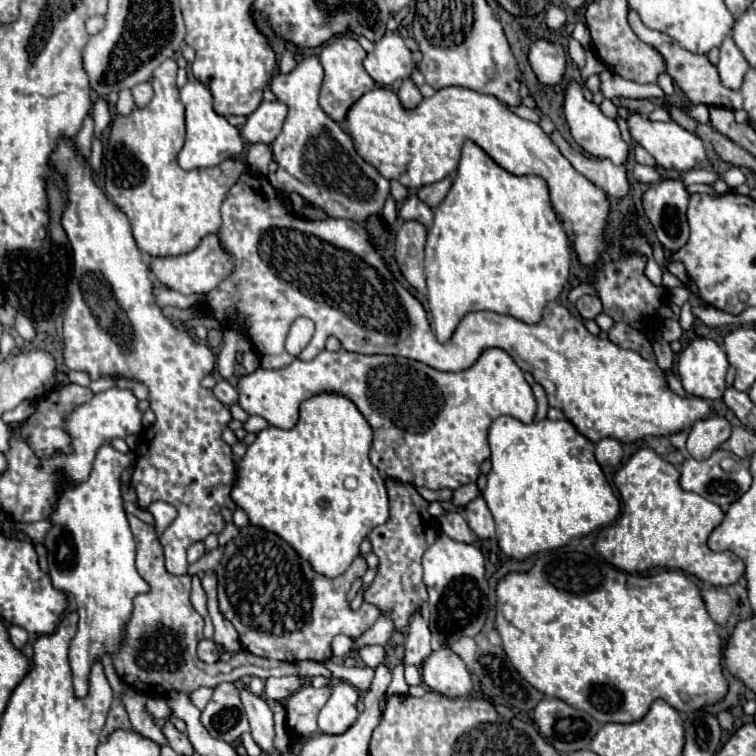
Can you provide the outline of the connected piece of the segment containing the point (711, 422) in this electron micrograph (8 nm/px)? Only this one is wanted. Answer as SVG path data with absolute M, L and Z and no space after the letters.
M723 416L705 418L693 424L687 438L687 452L695 460L705 460L717 450L731 434L731 424Z

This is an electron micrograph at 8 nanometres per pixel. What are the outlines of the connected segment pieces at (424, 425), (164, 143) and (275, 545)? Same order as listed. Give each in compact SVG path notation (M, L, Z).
M343 348L339 352L323 350L311 362L295 358L289 366L281 370L257 368L253 374L247 374L239 380L237 392L239 392L239 404L247 414L259 414L271 426L283 430L289 430L297 424L299 406L303 400L311 396L333 392L349 398L373 428L373 444L371 444L373 466L389 478L431 490L439 488L457 490L459 486L477 480L481 462L491 456L487 434L495 418L511 416L523 424L531 424L535 418L535 396L531 392L531 386L525 382L523 372L515 364L515 360L499 348L485 350L479 356L479 360L463 372L439 372L423 362L399 356L365 356L365 354L347 352Z
M165 60L151 82L155 96L145 108L133 110L131 116L117 116L111 126L111 138L105 152L111 170L111 184L105 194L129 218L133 238L143 254L179 256L197 248L203 236L219 232L221 204L229 188L247 170L241 160L223 160L216 168L183 170L177 164L177 152L185 142L185 108L175 84L177 62Z
M245 526L225 546L225 556L215 570L219 576L219 610L239 632L241 646L255 656L285 662L327 662L331 658L333 636L345 634L357 638L379 618L375 606L363 604L359 612L353 612L347 602L353 580L363 576L365 570L365 558L357 556L343 576L325 578L277 534Z

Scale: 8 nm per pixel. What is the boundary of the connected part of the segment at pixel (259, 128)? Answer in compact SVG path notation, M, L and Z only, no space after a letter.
M263 100L261 106L247 118L247 124L241 128L241 136L249 144L271 144L283 126L283 120L287 116L285 102L267 102Z

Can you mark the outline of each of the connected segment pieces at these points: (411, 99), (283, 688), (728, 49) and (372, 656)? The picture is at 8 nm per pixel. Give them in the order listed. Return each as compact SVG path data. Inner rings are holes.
M405 78L405 80L403 80L403 86L399 88L397 96L399 96L399 102L401 102L401 106L403 106L405 110L413 110L413 108L423 100L419 88L413 84L411 78Z
M297 676L267 678L265 680L265 698L273 700L273 702L285 702L299 688L301 688L301 680Z
M731 36L725 38L723 46L721 46L721 56L719 56L719 76L721 76L721 84L731 88L731 90L739 90L743 84L743 76L749 70L749 64L745 60L745 56L741 56L741 50L737 48L737 44L733 42Z
M365 646L359 650L359 658L369 666L377 668L379 664L387 662L387 650L383 646Z

